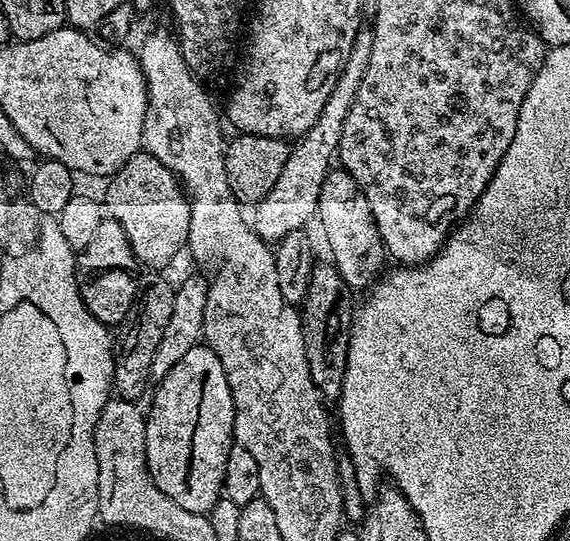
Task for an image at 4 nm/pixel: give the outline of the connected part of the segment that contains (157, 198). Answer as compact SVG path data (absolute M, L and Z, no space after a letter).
M138 152L108 182L109 191L104 198L108 213L121 225L123 232L127 232L138 263L142 267L150 266L153 272L164 271L161 269L171 265L173 257L180 250L184 251L189 241L191 208L181 179L159 164L155 156Z

